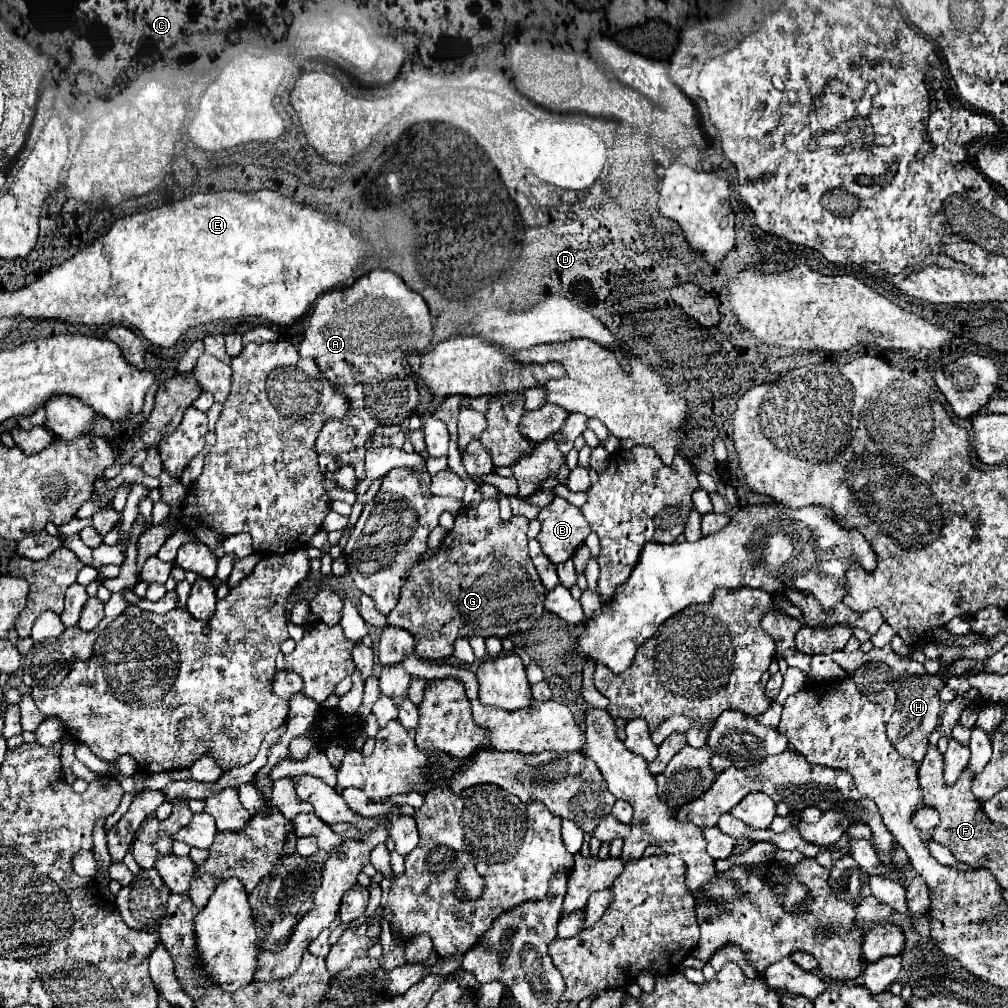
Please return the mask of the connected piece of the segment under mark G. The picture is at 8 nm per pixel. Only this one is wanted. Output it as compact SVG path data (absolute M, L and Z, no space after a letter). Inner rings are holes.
M486 498L476 508L462 508L456 518L452 530L446 532L440 552L436 552L430 560L416 564L416 568L408 570L408 578L400 592L398 606L388 614L388 626L408 630L416 640L416 654L430 662L438 662L448 658L454 650L454 640L458 636L498 636L506 638L516 632L524 632L532 628L532 624L544 612L546 588L542 586L536 568L528 556L528 518L514 516L510 522L500 520L498 516L498 500Z

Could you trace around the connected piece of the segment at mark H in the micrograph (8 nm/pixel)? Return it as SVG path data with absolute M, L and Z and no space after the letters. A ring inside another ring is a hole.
M886 644L884 648L878 650L878 656L874 660L886 662L892 670L892 684L896 688L898 700L896 700L896 710L890 718L890 722L886 724L888 730L888 740L892 742L892 746L896 750L902 752L902 756L908 756L914 764L920 764L926 750L928 750L928 736L932 734L932 730L938 726L938 718L940 718L940 690L942 690L942 680L938 676L932 676L926 672L926 668L920 662L914 662L910 658L902 658L898 656L890 644Z

